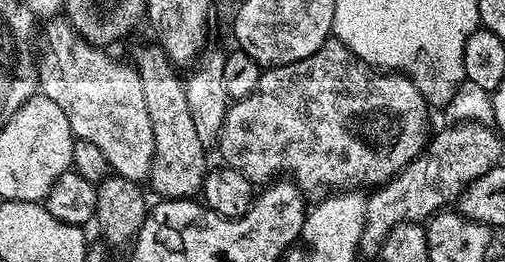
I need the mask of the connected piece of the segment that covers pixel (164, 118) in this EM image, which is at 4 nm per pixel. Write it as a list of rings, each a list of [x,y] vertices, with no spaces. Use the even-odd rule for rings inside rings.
[[[158,44],[140,46],[133,52],[131,61],[134,63],[138,76],[142,80],[142,92],[146,99],[146,112],[150,115],[150,128],[154,132],[154,156],[152,157],[152,173],[150,183],[164,200],[173,198],[195,199],[204,189],[204,175],[210,169],[206,155],[206,147],[198,140],[198,132],[194,128],[194,120],[190,116],[190,104],[186,104],[186,88],[184,78],[179,74],[177,63],[168,59],[168,53]]]

